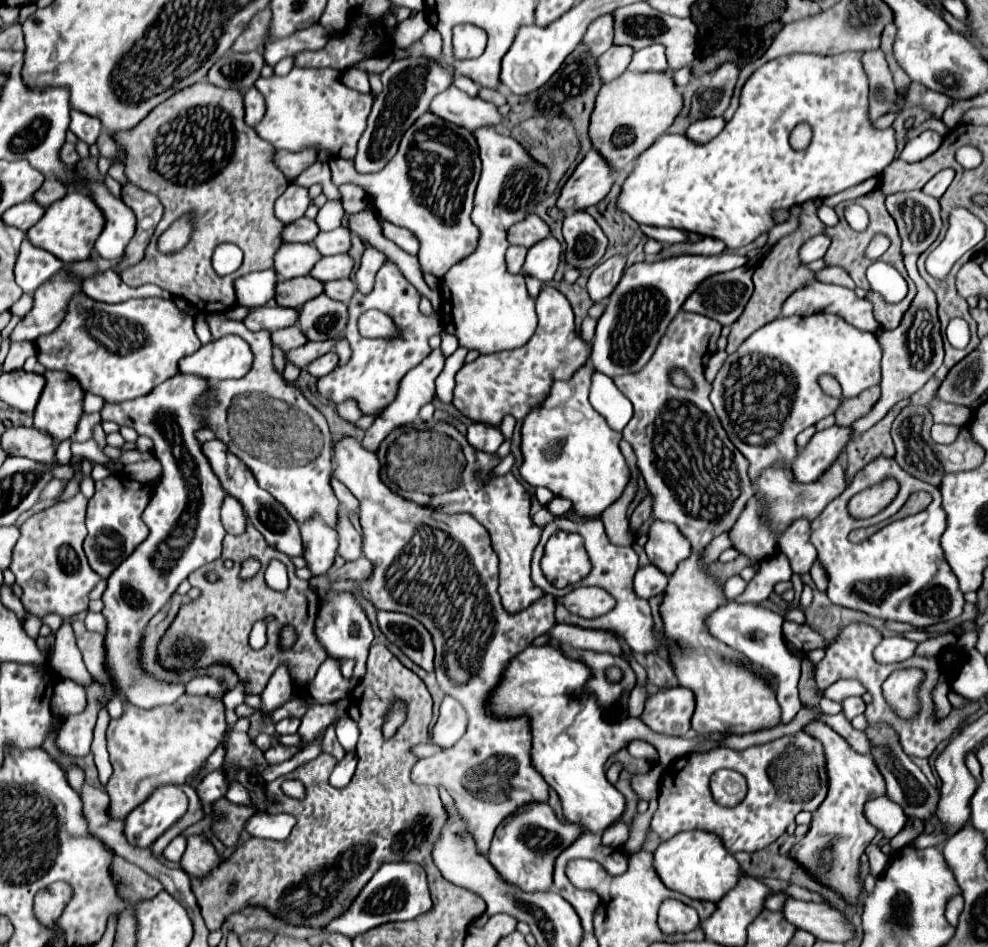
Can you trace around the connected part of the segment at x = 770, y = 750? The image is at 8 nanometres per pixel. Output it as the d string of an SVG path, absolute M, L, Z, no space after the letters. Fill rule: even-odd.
M798 732L798 734L792 734L792 736L782 736L782 738L776 738L768 744L750 746L746 750L732 750L732 748L720 746L720 748L706 750L706 752L686 754L686 756L680 756L678 760L670 762L666 766L666 770L662 772L660 786L662 788L660 788L660 796L658 796L658 810L652 816L650 830L656 832L662 842L670 840L678 832L704 830L704 832L712 832L712 834L720 836L720 840L724 842L724 846L732 854L736 854L736 852L756 852L756 850L766 848L774 840L778 840L786 832L788 824L794 822L798 812L802 812L802 810L814 812L822 804L822 800L826 798L826 792L828 792L826 756L824 756L822 742L808 736L806 732ZM720 768L736 770L738 774L742 774L746 778L748 794L734 808L720 806L710 792L710 778Z

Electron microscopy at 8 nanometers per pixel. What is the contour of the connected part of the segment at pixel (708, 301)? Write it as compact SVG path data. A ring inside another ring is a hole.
M746 266L710 276L690 294L682 308L730 326L740 318L752 296L754 286L750 278L752 272Z

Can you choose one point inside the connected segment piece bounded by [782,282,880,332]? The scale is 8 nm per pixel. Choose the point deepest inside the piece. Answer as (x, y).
(820, 297)

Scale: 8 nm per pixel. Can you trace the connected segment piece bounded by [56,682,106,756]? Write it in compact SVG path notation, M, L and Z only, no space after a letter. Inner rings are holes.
M96 682L90 688L86 688L86 694L88 694L86 710L76 716L68 716L62 722L58 736L56 736L58 748L70 756L86 756L90 752L90 744L92 744L90 732L94 730L100 704L106 704L104 692L100 690Z

